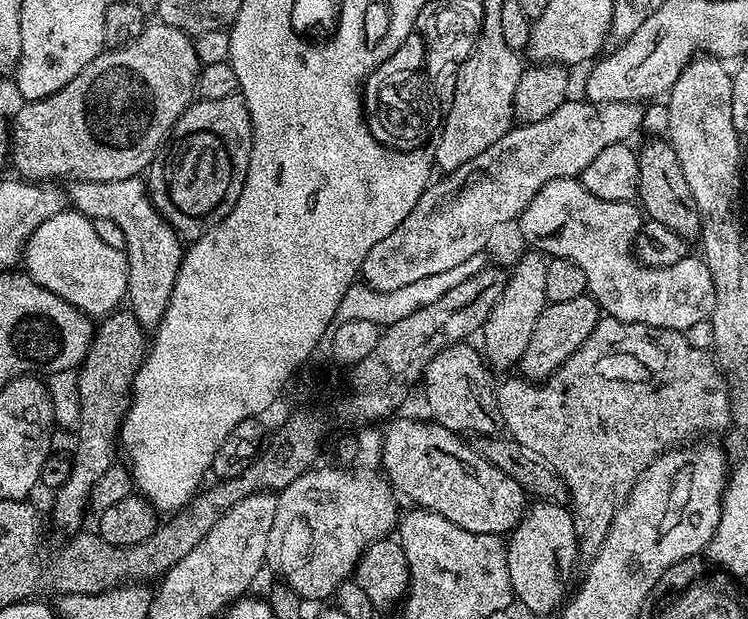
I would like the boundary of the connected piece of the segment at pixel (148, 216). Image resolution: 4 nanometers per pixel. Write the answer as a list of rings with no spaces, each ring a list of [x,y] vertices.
[[[140,176],[122,178],[114,182],[78,180],[67,189],[71,207],[89,220],[110,218],[126,238],[124,255],[128,257],[128,295],[126,304],[145,330],[155,330],[166,314],[170,294],[174,290],[174,278],[178,278],[185,245],[179,234],[167,224],[154,206],[147,183]]]

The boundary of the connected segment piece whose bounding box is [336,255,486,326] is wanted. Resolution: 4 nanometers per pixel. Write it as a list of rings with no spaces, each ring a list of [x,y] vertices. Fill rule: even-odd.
[[[483,255],[474,258],[466,258],[462,266],[453,266],[443,274],[429,274],[427,278],[418,278],[418,282],[410,282],[407,286],[401,286],[399,290],[374,290],[369,284],[357,282],[346,290],[346,298],[338,302],[336,311],[336,324],[342,322],[374,322],[381,326],[387,326],[394,322],[402,322],[406,314],[414,314],[414,310],[422,310],[422,306],[430,306],[430,302],[438,302],[444,294],[454,290],[454,286],[461,285],[474,274],[478,274],[486,267]]]

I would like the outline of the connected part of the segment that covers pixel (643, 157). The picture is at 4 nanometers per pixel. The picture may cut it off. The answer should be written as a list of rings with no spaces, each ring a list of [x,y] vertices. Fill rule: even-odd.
[[[664,138],[645,139],[644,145],[638,148],[638,204],[651,219],[670,226],[674,234],[685,238],[696,238],[700,234],[700,215],[698,202],[694,202],[694,193],[686,183],[686,174],[678,162],[678,154],[671,143]]]

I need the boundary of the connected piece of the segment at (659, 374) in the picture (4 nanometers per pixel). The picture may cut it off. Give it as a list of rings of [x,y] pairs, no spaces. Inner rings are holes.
[[[605,315],[594,326],[590,338],[586,338],[586,342],[582,342],[582,346],[578,346],[578,350],[574,350],[574,354],[570,354],[570,358],[566,358],[564,365],[550,379],[533,382],[523,379],[519,375],[512,375],[509,380],[504,380],[501,384],[499,381],[496,388],[496,401],[504,419],[503,427],[511,439],[526,446],[526,450],[534,450],[534,454],[538,454],[538,458],[542,458],[566,482],[572,521],[580,547],[579,559],[584,562],[591,562],[598,554],[598,550],[602,550],[602,542],[606,542],[606,534],[610,530],[610,522],[614,522],[614,514],[618,514],[618,510],[628,501],[628,496],[634,490],[634,486],[641,476],[644,475],[645,470],[662,453],[691,441],[692,435],[700,438],[703,437],[700,436],[703,432],[729,431],[732,423],[729,383],[719,363],[705,349],[695,348],[683,331],[674,328],[651,328],[645,324],[622,322],[615,320],[613,316]]]

